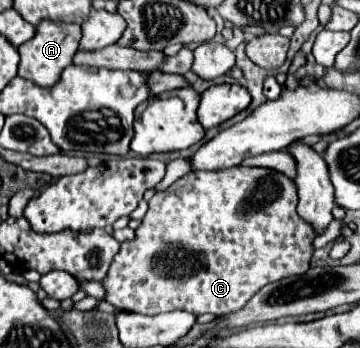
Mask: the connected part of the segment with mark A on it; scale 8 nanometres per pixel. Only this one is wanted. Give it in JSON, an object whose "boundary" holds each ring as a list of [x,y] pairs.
{"boundary":[[[43,19],[39,25],[39,31],[33,39],[23,43],[19,47],[19,77],[29,79],[41,87],[53,87],[57,79],[61,79],[61,71],[73,63],[73,57],[77,53],[77,45],[81,39],[81,27],[75,23],[63,23],[63,21],[51,21]]]}

